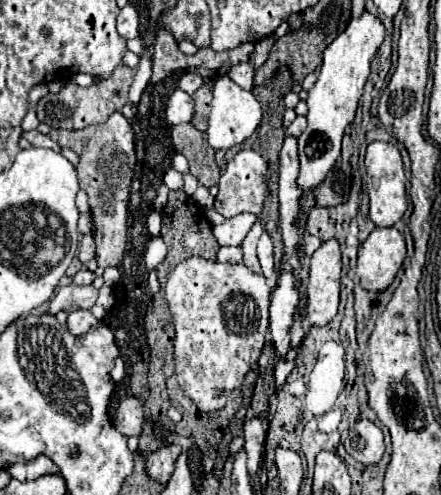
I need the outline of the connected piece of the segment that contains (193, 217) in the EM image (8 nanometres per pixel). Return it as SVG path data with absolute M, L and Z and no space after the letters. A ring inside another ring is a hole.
M185 190L169 192L169 202L167 202L167 206L163 208L161 214L163 214L161 238L163 238L163 242L165 242L167 248L169 248L165 260L157 266L157 278L159 278L161 290L163 290L171 268L175 268L175 264L179 264L179 260L185 260L185 258L191 256L193 252L195 252L197 256L215 260L215 258L217 258L217 250L219 250L219 242L215 240L215 236L213 236L213 232L211 232L211 224L209 224L207 216L205 216L203 208L197 206L197 204L185 194Z

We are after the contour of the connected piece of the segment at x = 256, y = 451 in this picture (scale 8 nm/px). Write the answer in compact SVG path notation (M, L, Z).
M257 416L245 422L245 452L247 452L247 468L249 474L257 474L259 462L263 458L263 446L265 446L265 426L263 420Z

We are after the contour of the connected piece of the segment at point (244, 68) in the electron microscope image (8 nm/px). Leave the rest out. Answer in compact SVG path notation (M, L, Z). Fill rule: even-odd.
M243 62L243 64L237 64L229 70L227 74L237 86L241 86L243 90L251 90L253 88L253 76L255 76L255 68L249 64L249 62Z

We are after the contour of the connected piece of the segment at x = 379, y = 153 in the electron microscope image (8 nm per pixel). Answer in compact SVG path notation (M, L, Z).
M371 142L367 146L365 160L370 183L367 188L371 198L369 216L375 226L393 226L399 222L407 210L407 192L405 192L405 172L403 158L393 142Z

